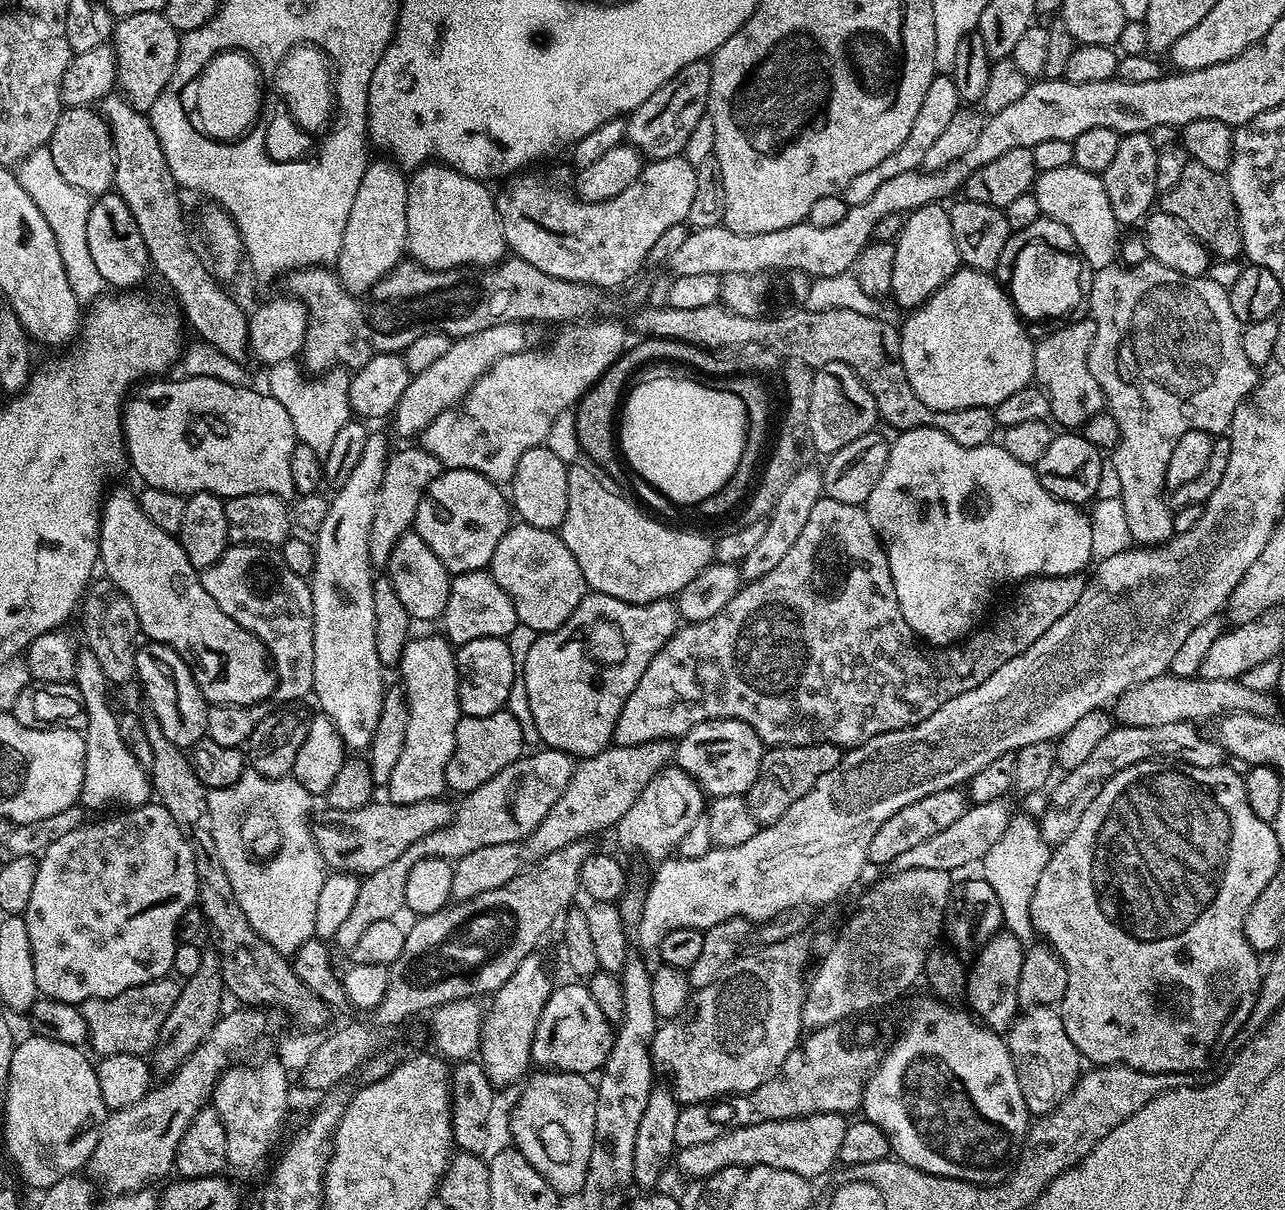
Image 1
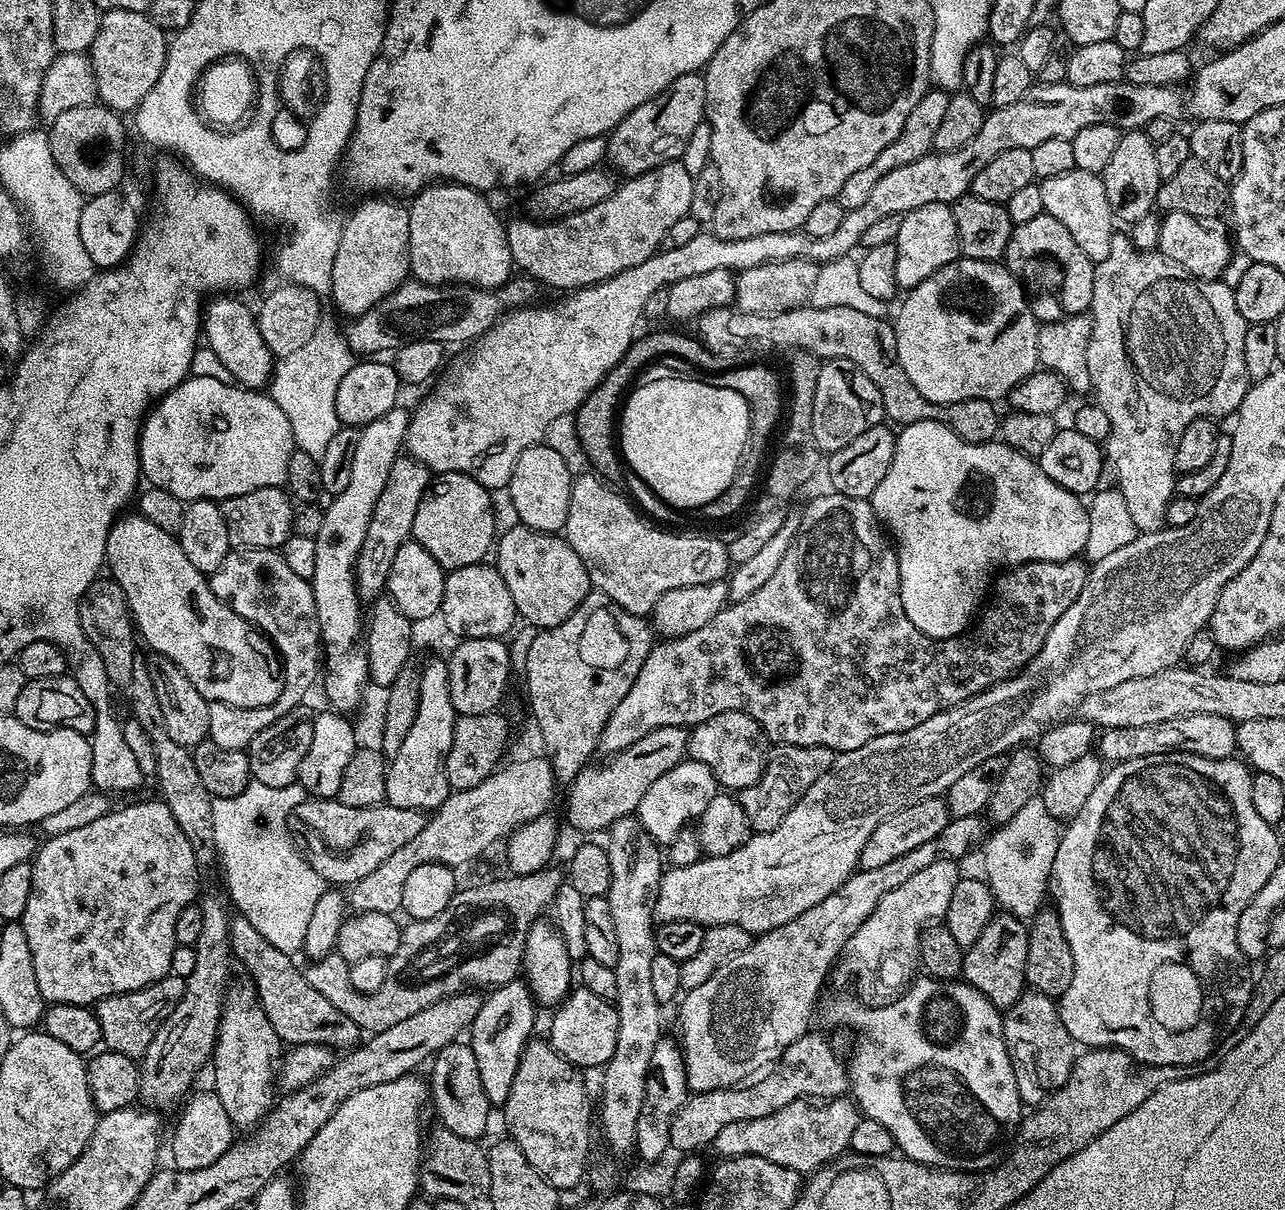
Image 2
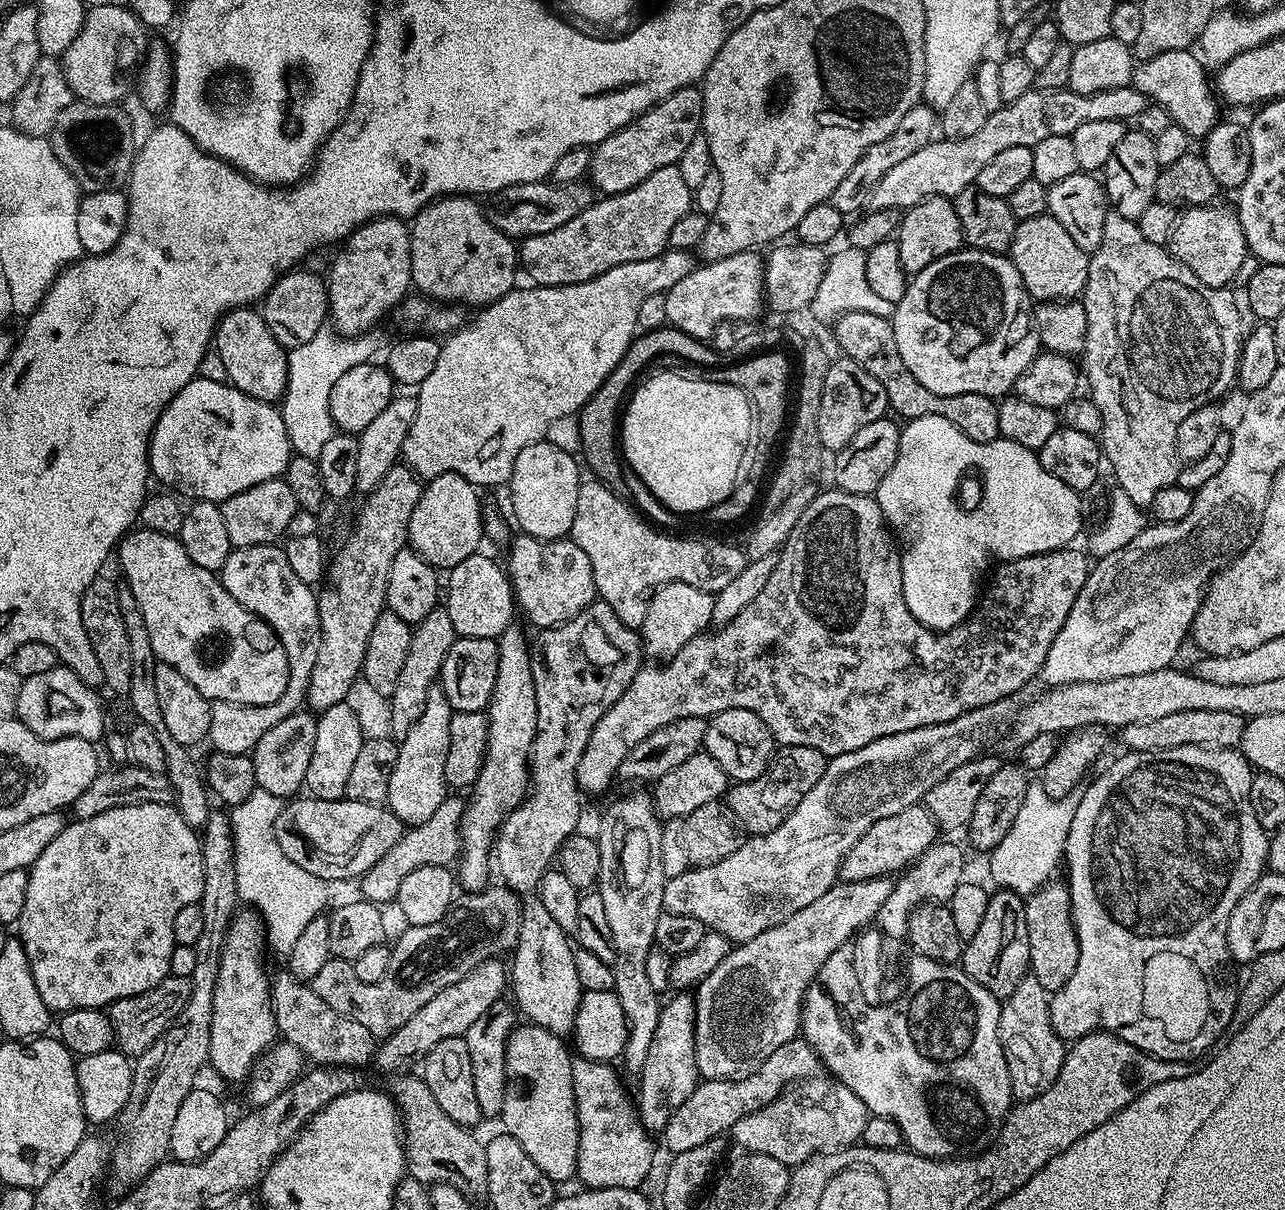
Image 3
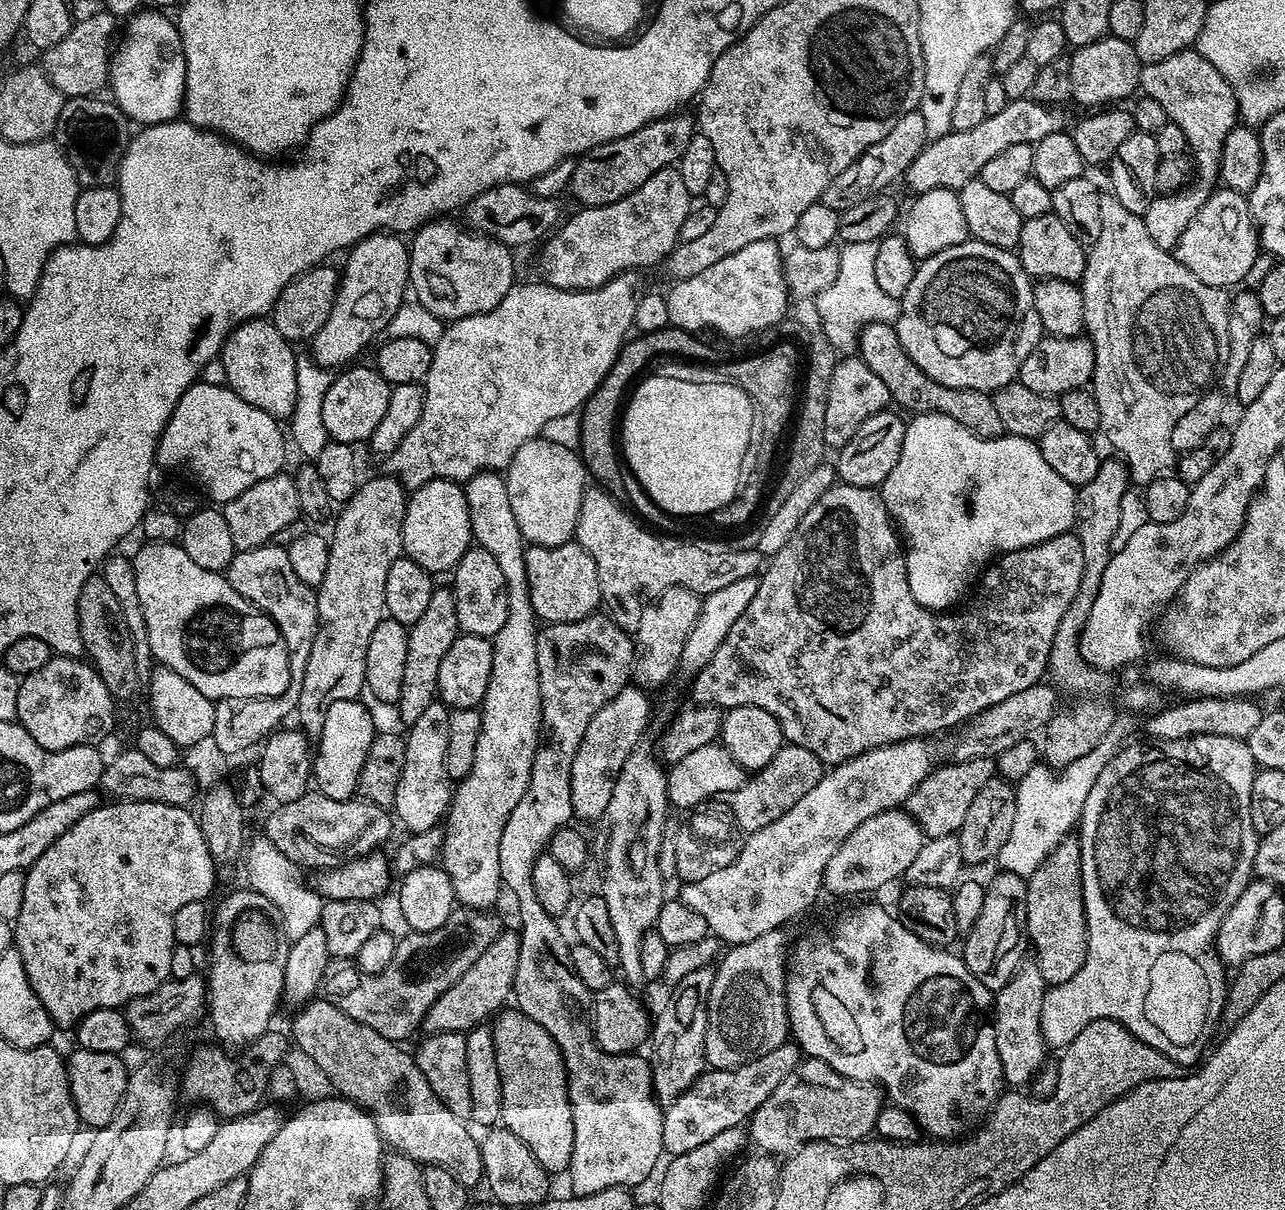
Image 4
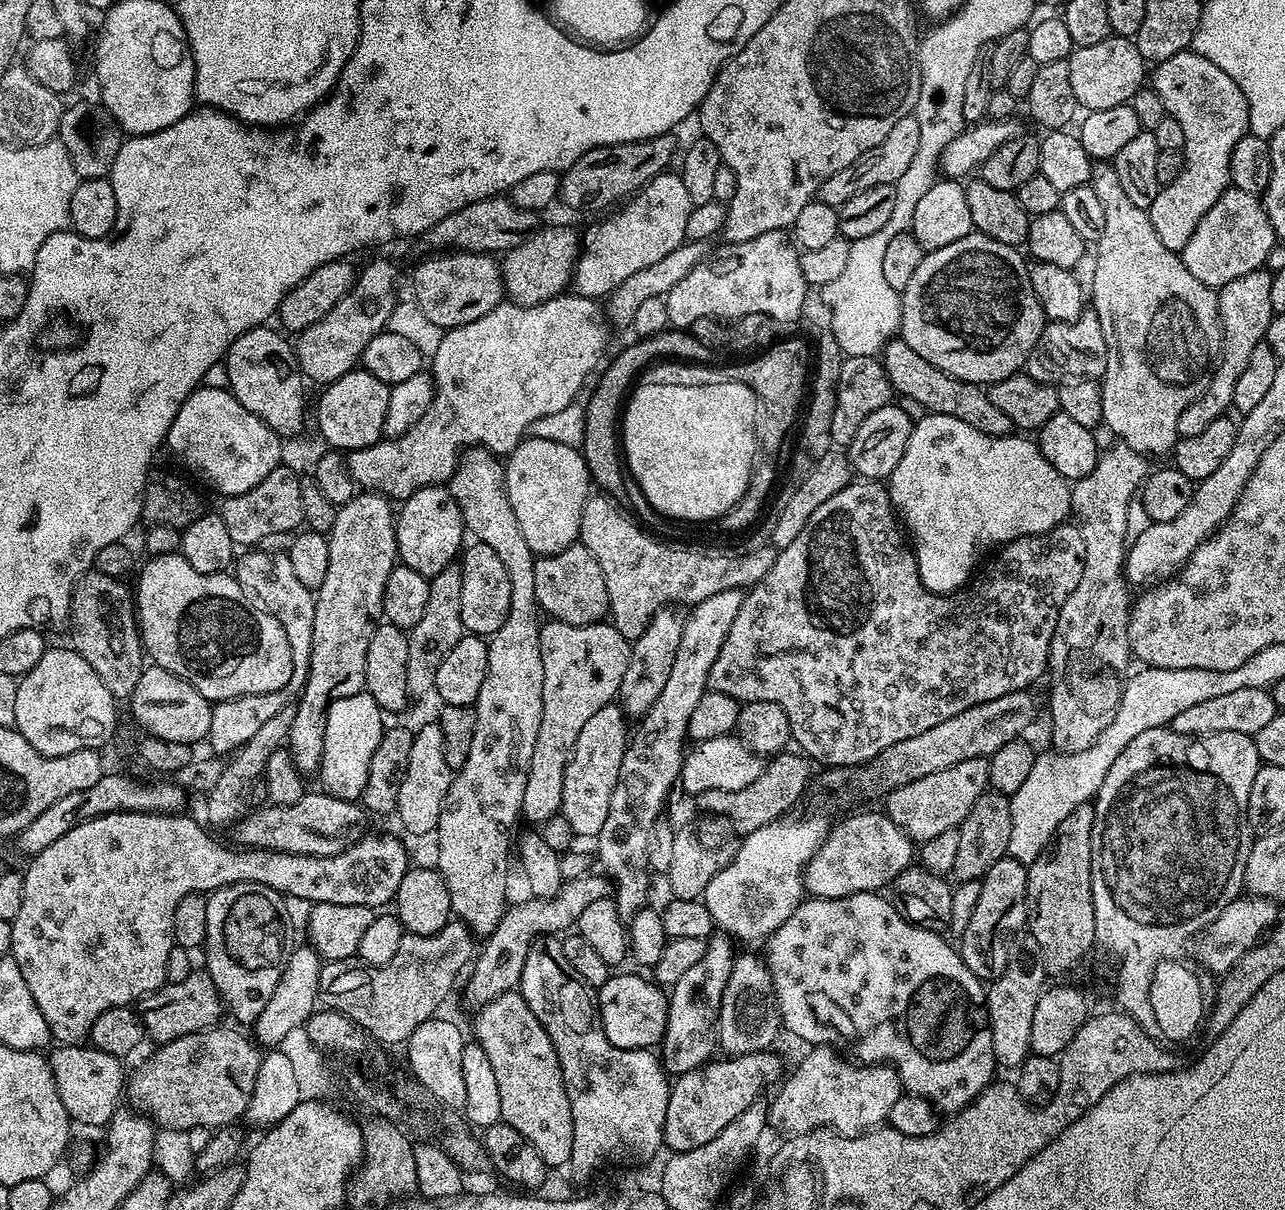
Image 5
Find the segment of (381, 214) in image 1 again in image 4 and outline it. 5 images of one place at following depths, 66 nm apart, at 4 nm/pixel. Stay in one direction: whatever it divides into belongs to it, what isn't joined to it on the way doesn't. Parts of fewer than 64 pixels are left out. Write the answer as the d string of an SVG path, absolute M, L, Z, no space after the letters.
M376 232L373 236L368 236L365 240L359 240L353 248L347 249L346 257L348 256L348 261L344 264L344 272L342 268L342 275L338 280L338 287L336 290L336 297L334 298L334 306L330 306L330 314L326 318L326 322L322 326L322 330L318 330L318 334L313 336L310 341L310 347L312 347L312 351L310 351L310 356L312 360L314 360L321 367L329 370L336 370L340 367L349 365L356 355L359 354L360 351L363 350L364 347L367 346L368 343L373 339L374 341L377 339L378 333L383 330L386 326L390 318L393 317L395 313L397 313L398 308L404 304L406 301L406 293L409 291L410 285L408 283L408 249L409 245L407 243L404 244L399 235L389 234L388 232Z

